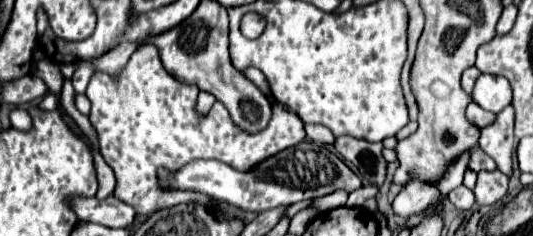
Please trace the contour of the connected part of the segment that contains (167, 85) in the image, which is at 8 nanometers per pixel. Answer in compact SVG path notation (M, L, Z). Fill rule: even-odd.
M153 45L139 47L129 57L125 71L121 71L117 75L117 79L113 79L107 73L95 73L95 77L91 77L91 81L89 81L87 97L91 101L89 121L91 121L93 129L97 131L99 151L101 151L103 159L113 167L115 177L117 177L115 197L121 199L123 203L135 207L135 211L141 215L151 215L155 209L163 209L167 205L177 205L177 203L201 203L201 205L211 209L211 199L207 195L191 193L191 191L161 191L159 183L157 183L157 169L159 167L179 169L193 159L219 159L235 169L251 169L251 165L257 165L265 157L271 157L271 155L279 153L281 149L293 147L305 139L303 121L297 117L297 113L285 109L279 103L273 105L273 115L271 115L269 125L253 135L239 129L233 123L225 105L219 101L214 103L207 115L203 115L203 117L197 115L197 111L195 111L197 87L179 83L175 77L171 77L163 69L163 63L159 61L159 53Z

